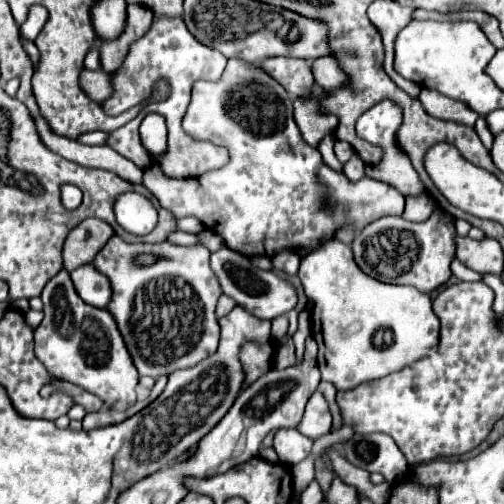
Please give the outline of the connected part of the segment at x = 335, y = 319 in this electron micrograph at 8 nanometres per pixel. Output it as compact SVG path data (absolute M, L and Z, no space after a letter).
M334 239L334 241L326 243L326 247L320 247L318 251L302 257L302 261L300 261L300 273L298 275L300 275L300 281L302 281L302 287L304 287L306 297L314 303L314 307L312 307L312 337L318 343L318 369L322 373L322 379L324 381L330 381L340 391L346 391L350 387L356 387L358 383L366 383L366 381L372 381L372 379L378 379L378 377L386 377L386 375L390 375L390 373L394 373L394 371L398 371L398 369L402 369L402 367L406 367L406 365L410 365L414 361L418 361L422 355L426 355L438 343L440 321L438 321L438 317L432 311L430 295L420 293L418 289L408 287L408 285L390 285L390 283L380 283L376 279L370 279L366 273L362 273L358 269L358 265L352 259L350 247L344 245L342 241L336 241Z

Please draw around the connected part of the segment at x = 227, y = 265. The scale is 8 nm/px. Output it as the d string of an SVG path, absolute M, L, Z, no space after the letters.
M222 245L216 253L212 253L210 265L212 265L212 271L218 275L222 293L234 299L236 305L244 307L248 313L256 315L258 319L276 319L292 311L296 305L296 291L288 281L284 281L272 271L258 269L256 265L250 263L250 259L238 255L236 251L230 251L226 245Z

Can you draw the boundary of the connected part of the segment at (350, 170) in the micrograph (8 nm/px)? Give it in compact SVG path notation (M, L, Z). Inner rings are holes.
M354 151L352 157L344 164L343 173L351 180L358 181L364 177L365 163L360 159L359 155Z

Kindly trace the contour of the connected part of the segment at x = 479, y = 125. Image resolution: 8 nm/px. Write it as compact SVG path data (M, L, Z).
M480 116L477 119L477 121L475 123L475 131L478 134L478 136L480 137L480 140L482 141L482 143L486 147L486 149L488 149L488 151L490 151L492 148L494 137L487 127L486 117Z

